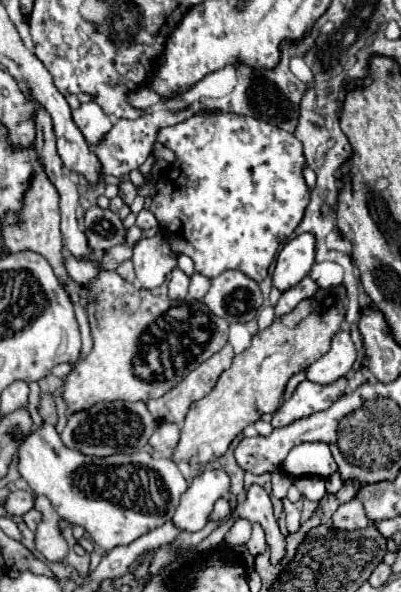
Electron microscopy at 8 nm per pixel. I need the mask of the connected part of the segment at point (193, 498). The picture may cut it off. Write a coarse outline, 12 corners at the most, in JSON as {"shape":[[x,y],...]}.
{"shape":[[205,470],[183,494],[173,524],[205,526],[213,504],[227,496],[229,476]]}

